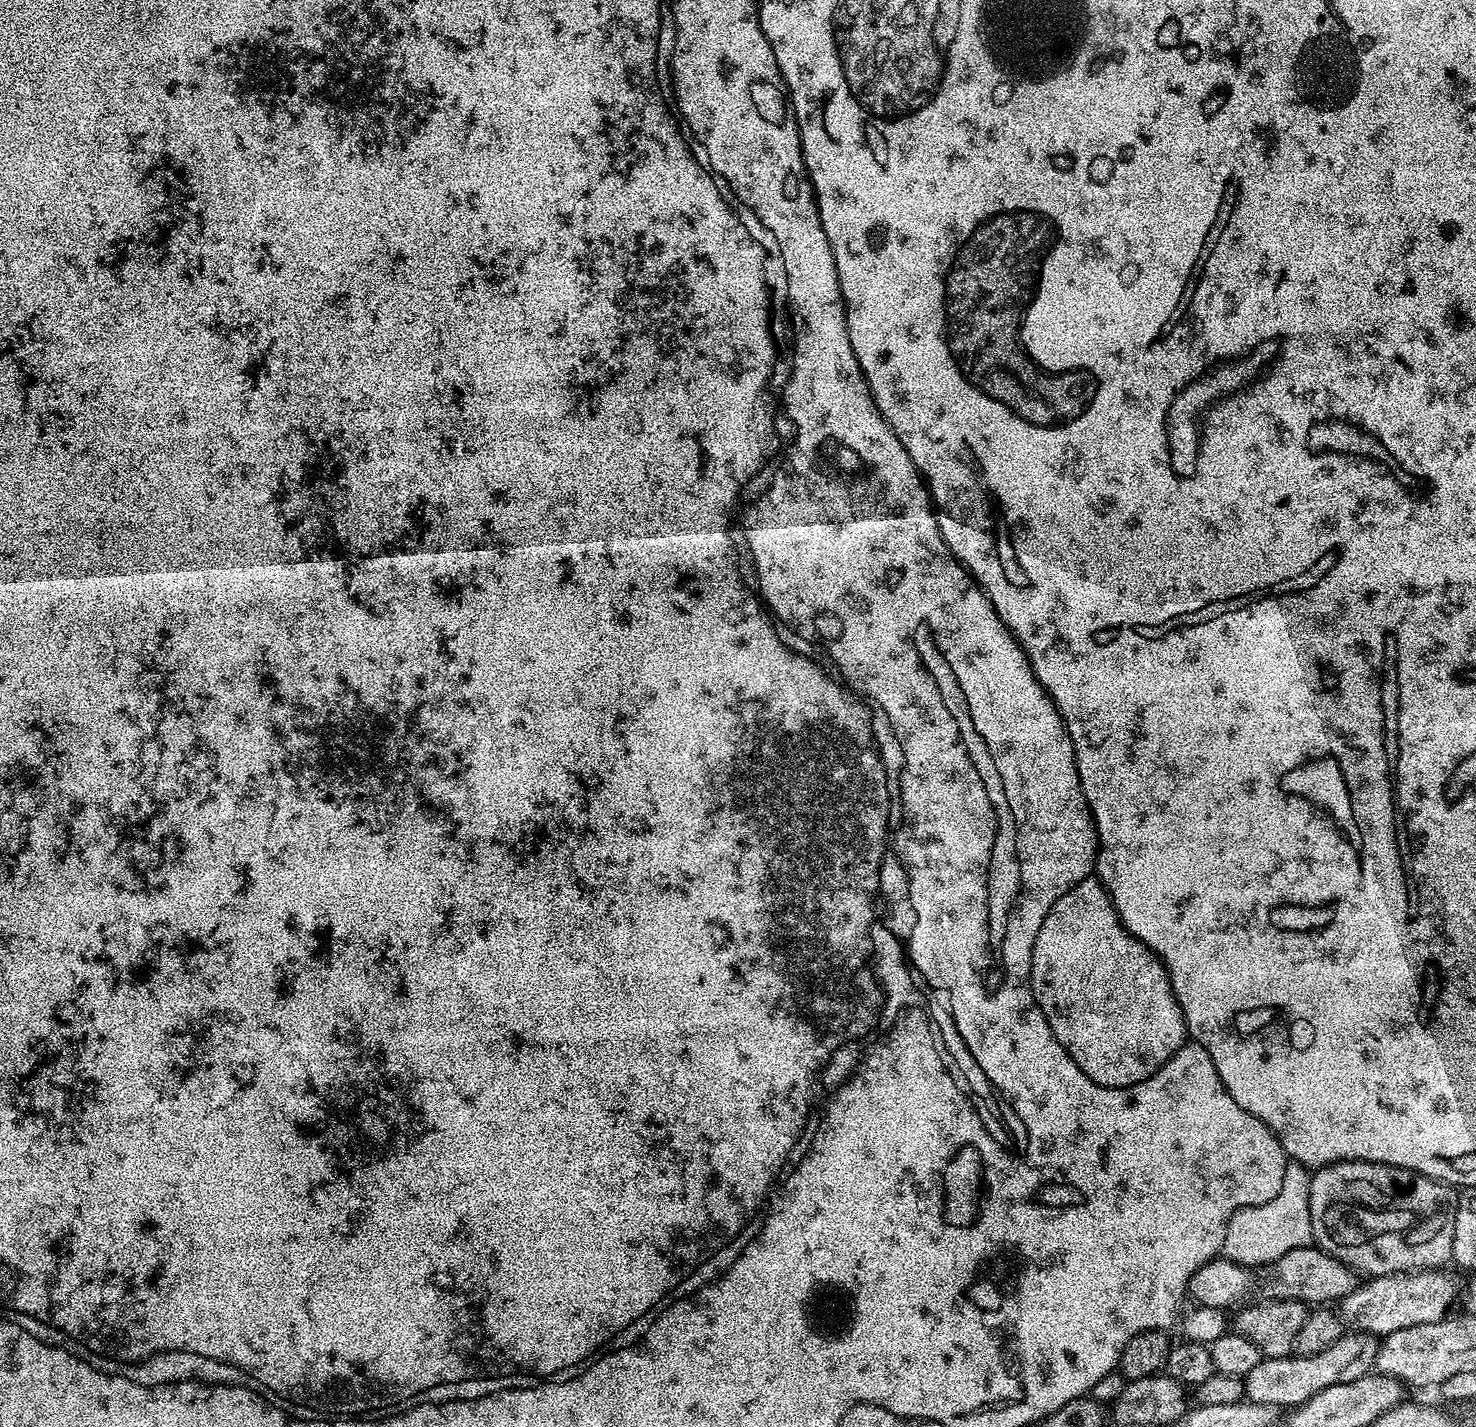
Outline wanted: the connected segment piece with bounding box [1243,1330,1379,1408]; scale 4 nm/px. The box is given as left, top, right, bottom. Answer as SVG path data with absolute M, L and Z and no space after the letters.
M1352 1330L1324 1351L1312 1356L1293 1354L1261 1359L1248 1376L1243 1377L1244 1395L1254 1402L1266 1402L1284 1408L1286 1404L1299 1406L1306 1403L1314 1394L1320 1393L1326 1386L1340 1385L1342 1382L1356 1381L1367 1375L1375 1365L1379 1339L1372 1333Z

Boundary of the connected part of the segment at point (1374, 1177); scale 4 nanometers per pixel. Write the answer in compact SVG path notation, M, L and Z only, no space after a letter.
M1340 1160L1317 1168L1311 1173L1308 1185L1315 1247L1330 1253L1349 1268L1355 1268L1357 1273L1368 1278L1393 1276L1396 1272L1436 1270L1452 1260L1458 1195L1453 1185L1398 1166L1365 1160Z

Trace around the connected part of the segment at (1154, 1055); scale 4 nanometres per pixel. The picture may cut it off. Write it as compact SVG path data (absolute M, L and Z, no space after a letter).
M1099 879L1078 882L1042 918L1032 955L1032 993L1060 1045L1098 1086L1125 1088L1150 1078L1189 1039L1168 971L1155 952L1125 930Z

